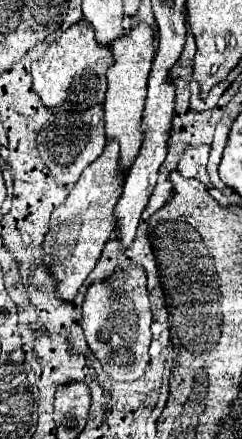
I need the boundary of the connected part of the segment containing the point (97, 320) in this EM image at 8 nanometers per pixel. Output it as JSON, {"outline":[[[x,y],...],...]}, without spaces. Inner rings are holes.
{"outline":[[[130,266],[126,272],[118,272],[118,276],[106,282],[94,282],[88,288],[84,298],[82,328],[90,350],[112,380],[130,382],[144,374],[150,362],[150,324],[152,312],[146,290],[146,274],[140,266]]]}

